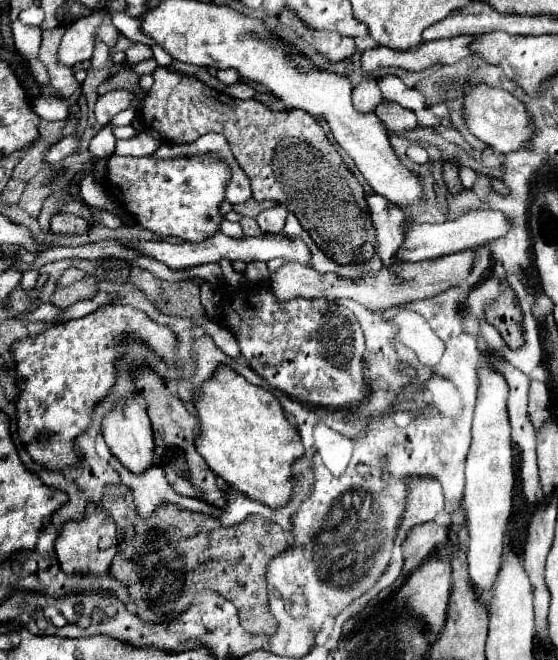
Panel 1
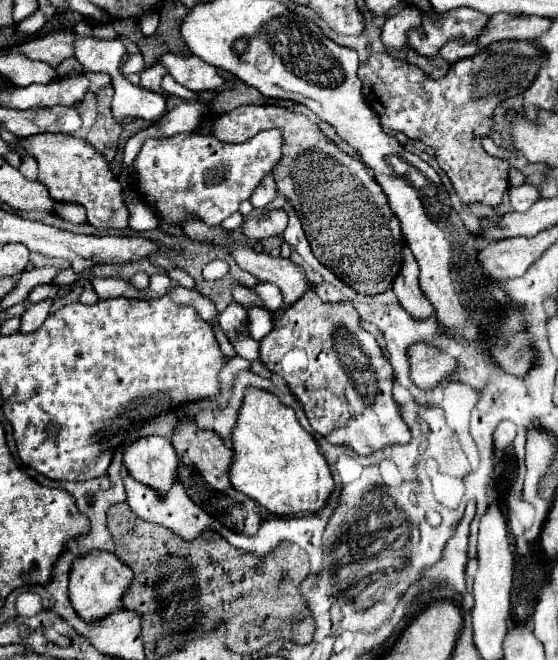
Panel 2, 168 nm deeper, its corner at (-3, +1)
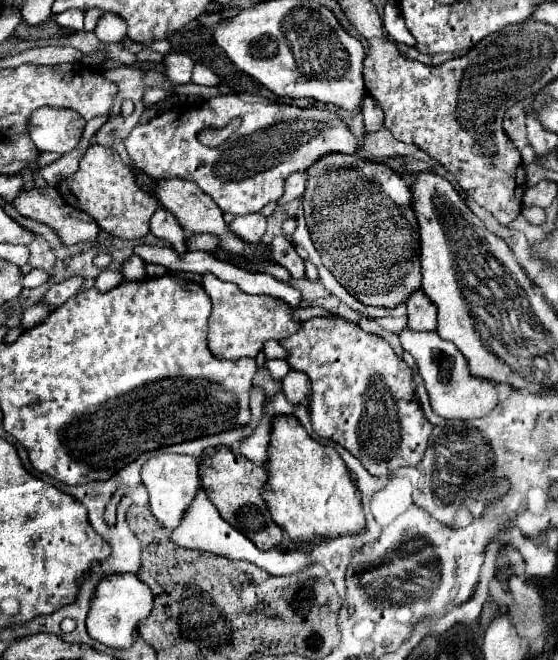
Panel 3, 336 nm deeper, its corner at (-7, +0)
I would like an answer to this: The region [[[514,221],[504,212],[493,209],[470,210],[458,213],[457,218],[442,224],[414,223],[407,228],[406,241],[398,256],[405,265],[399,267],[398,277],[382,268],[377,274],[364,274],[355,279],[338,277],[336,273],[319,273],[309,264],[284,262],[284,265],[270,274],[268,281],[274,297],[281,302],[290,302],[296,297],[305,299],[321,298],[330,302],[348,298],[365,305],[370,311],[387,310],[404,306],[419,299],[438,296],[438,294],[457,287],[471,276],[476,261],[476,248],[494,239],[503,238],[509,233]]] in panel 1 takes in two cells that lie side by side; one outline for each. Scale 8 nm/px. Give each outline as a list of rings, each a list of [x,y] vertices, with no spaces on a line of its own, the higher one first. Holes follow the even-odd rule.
[[[493,209],[470,210],[458,213],[457,218],[445,221],[442,224],[414,223],[407,228],[406,241],[398,256],[405,262],[418,262],[436,259],[459,253],[461,251],[476,250],[494,239],[503,238],[509,233],[514,221],[504,212]]]
[[[467,250],[436,259],[405,262],[404,266],[399,267],[398,277],[394,277],[382,268],[377,274],[366,273],[357,279],[345,279],[331,272],[319,273],[311,269],[309,264],[284,262],[280,269],[269,273],[268,284],[274,297],[281,302],[290,302],[296,297],[321,298],[330,302],[339,298],[348,298],[365,305],[370,311],[381,311],[390,307],[404,306],[419,299],[438,296],[443,291],[464,283],[471,276],[476,255],[475,250]]]

